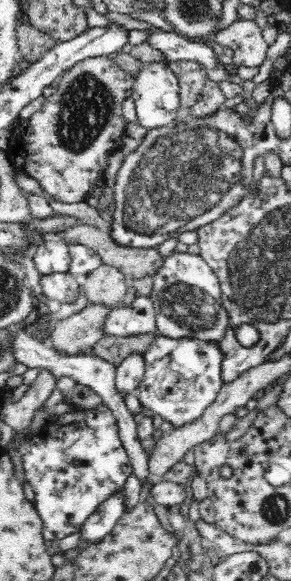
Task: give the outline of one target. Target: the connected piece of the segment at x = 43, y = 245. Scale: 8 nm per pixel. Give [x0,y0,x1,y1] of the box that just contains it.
[33,238,71,275]

